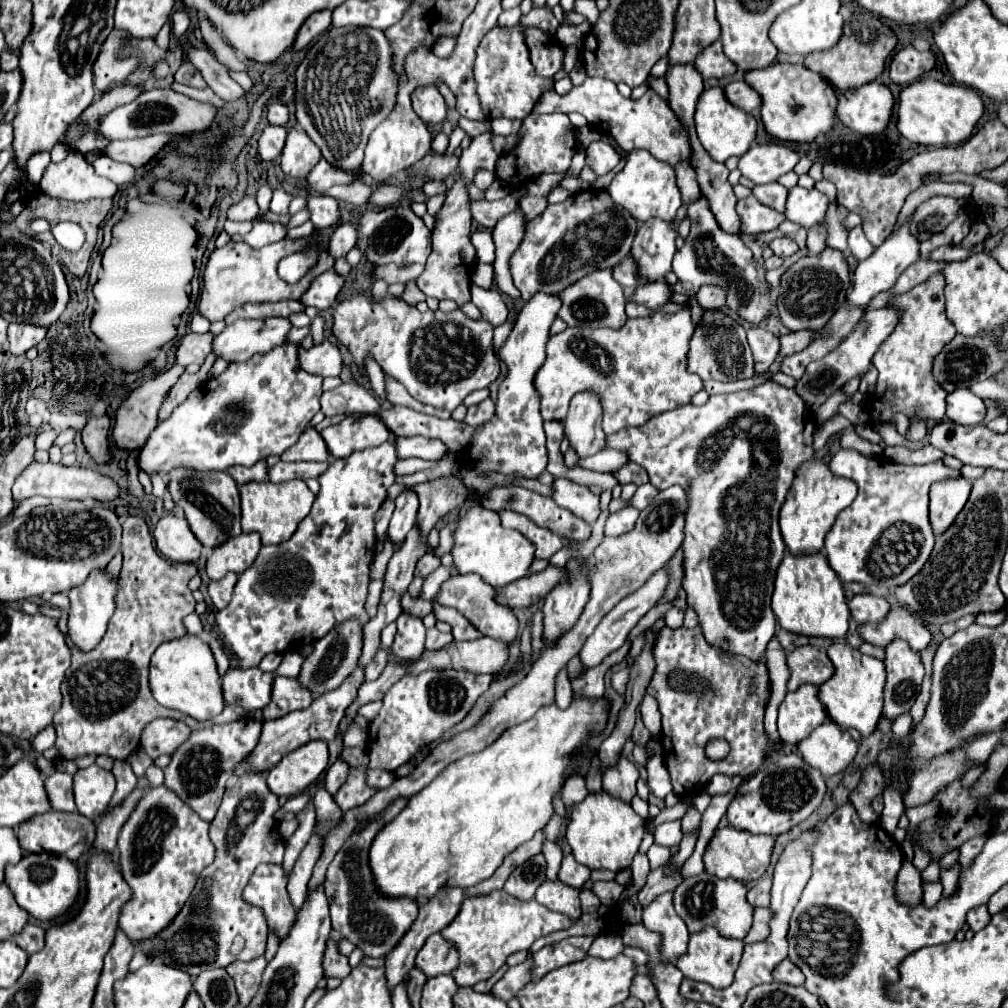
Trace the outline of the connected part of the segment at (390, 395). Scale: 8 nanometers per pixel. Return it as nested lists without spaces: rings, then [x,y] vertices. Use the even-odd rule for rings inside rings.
[[[384,375],[384,381],[386,381],[386,399],[392,403],[392,405],[406,405],[414,411],[420,411],[420,413],[426,413],[426,415],[436,415],[436,417],[442,417],[442,419],[450,419],[450,411],[442,411],[442,409],[436,409],[436,407],[428,407],[428,405],[422,405],[418,403],[414,397],[410,397],[410,393],[398,383],[394,381],[392,377]]]

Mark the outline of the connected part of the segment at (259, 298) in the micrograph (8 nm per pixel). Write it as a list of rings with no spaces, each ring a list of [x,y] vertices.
[[[228,241],[224,247],[214,249],[204,273],[204,287],[200,295],[200,315],[214,323],[214,321],[222,321],[232,309],[242,307],[246,303],[276,303],[284,299],[300,299],[300,295],[312,283],[314,275],[320,275],[332,267],[332,265],[316,265],[316,271],[312,271],[308,279],[302,279],[296,285],[284,283],[276,275],[276,265],[284,255],[296,251],[300,243],[304,241],[278,241],[262,249],[252,249],[244,241]]]

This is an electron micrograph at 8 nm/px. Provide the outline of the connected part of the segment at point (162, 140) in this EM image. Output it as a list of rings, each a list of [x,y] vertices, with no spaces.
[[[152,135],[144,139],[130,139],[130,141],[116,141],[110,143],[102,155],[108,155],[110,159],[124,161],[132,167],[142,167],[146,165],[172,137],[170,135]]]

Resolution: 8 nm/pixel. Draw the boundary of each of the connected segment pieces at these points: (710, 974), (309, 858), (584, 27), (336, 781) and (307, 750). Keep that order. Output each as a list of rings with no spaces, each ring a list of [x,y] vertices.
[[[704,927],[702,931],[696,931],[696,933],[690,935],[688,951],[676,959],[676,967],[688,979],[704,981],[704,983],[710,983],[716,989],[722,989],[722,987],[728,987],[732,983],[736,967],[738,967],[740,957],[742,957],[742,949],[744,949],[744,943],[740,939],[722,937],[716,929]]]
[[[314,833],[310,837],[308,845],[304,847],[304,851],[300,853],[300,859],[296,861],[296,867],[288,879],[288,893],[290,893],[290,901],[296,909],[296,913],[304,905],[306,891],[308,891],[308,879],[312,875],[312,869],[314,869],[318,857],[320,857],[320,843],[316,843],[316,833]]]
[[[588,20],[578,26],[559,25],[555,33],[555,39],[563,46],[580,44],[590,29],[591,24]]]
[[[338,757],[330,765],[330,769],[326,771],[326,787],[328,787],[328,791],[332,791],[332,795],[336,795],[336,791],[338,791],[340,785],[344,785],[344,779],[348,775],[348,769],[350,769],[348,763],[342,757]]]
[[[310,741],[288,753],[272,771],[268,771],[268,789],[274,795],[298,795],[308,789],[328,765],[328,745]]]

